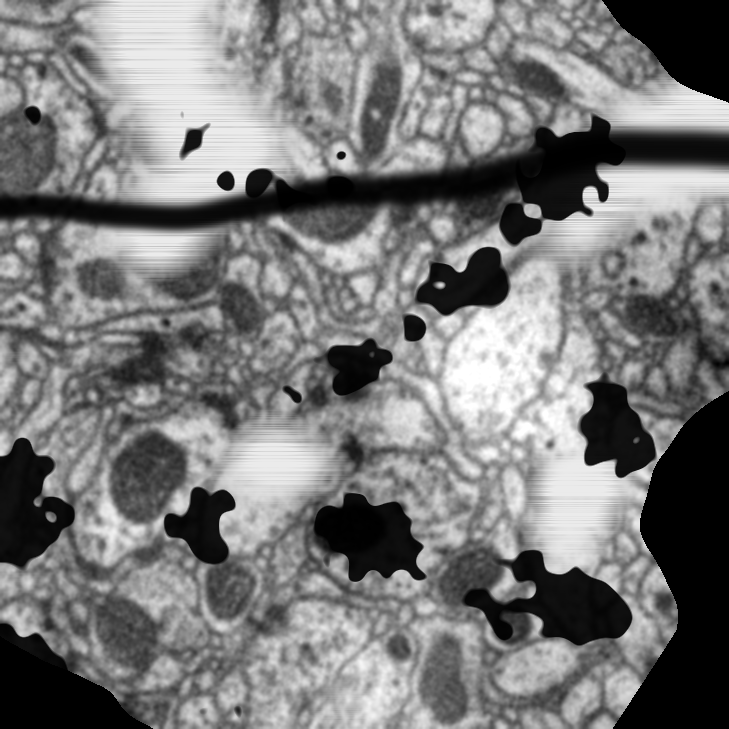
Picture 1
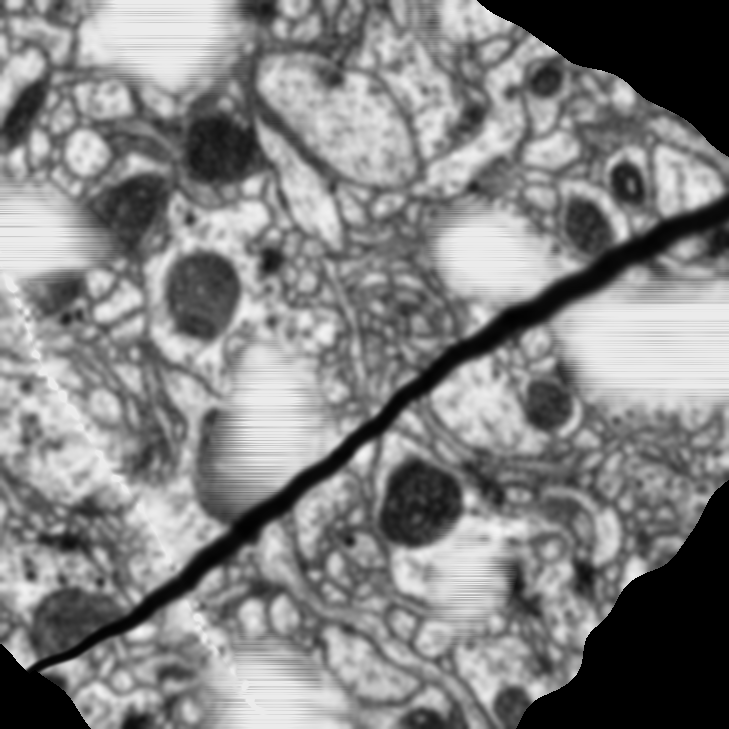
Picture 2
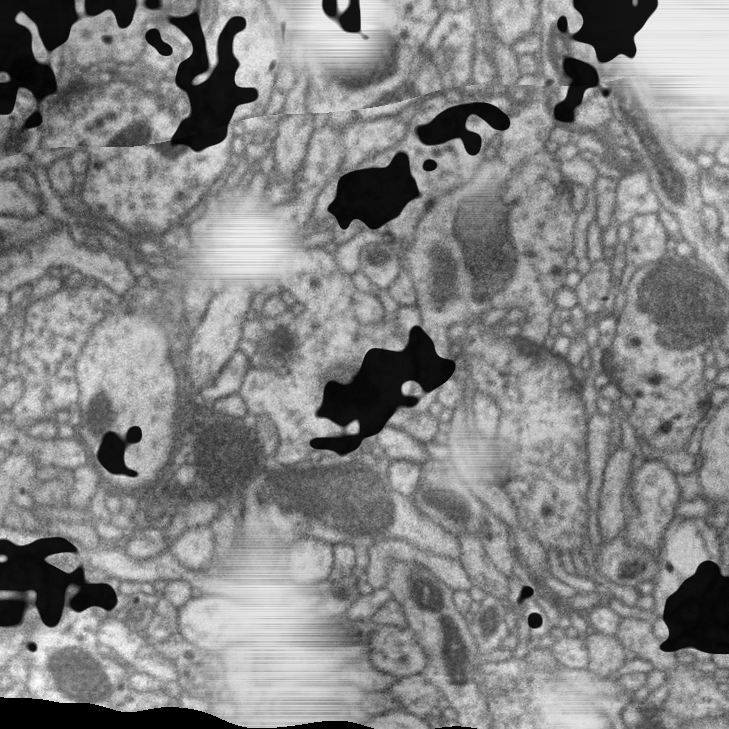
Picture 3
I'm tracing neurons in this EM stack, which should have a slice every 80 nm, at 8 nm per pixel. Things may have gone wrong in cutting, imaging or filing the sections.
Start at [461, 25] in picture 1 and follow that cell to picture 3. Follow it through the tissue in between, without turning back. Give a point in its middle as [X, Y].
[394, 650]

